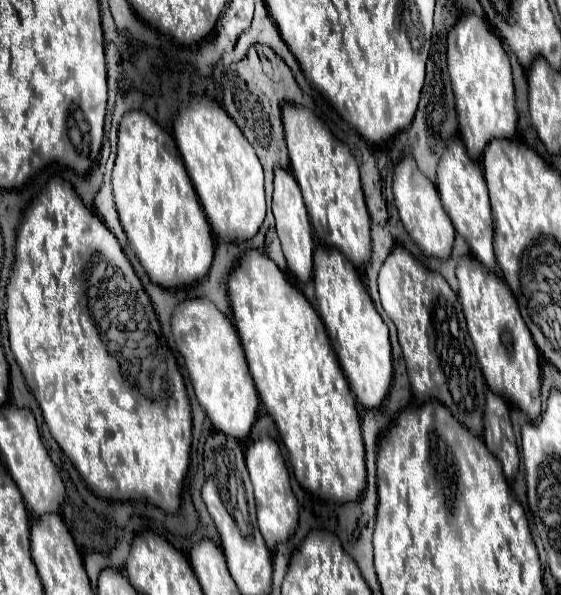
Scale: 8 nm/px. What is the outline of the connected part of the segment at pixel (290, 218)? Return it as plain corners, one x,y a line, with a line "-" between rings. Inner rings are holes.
277,167
275,169
275,193
273,193
273,215
277,223
277,237
283,245
283,253
287,259
289,271
305,283
311,277
313,271
313,233
311,233
311,223
307,219
307,209
299,191
299,185
295,183
295,177
287,171

